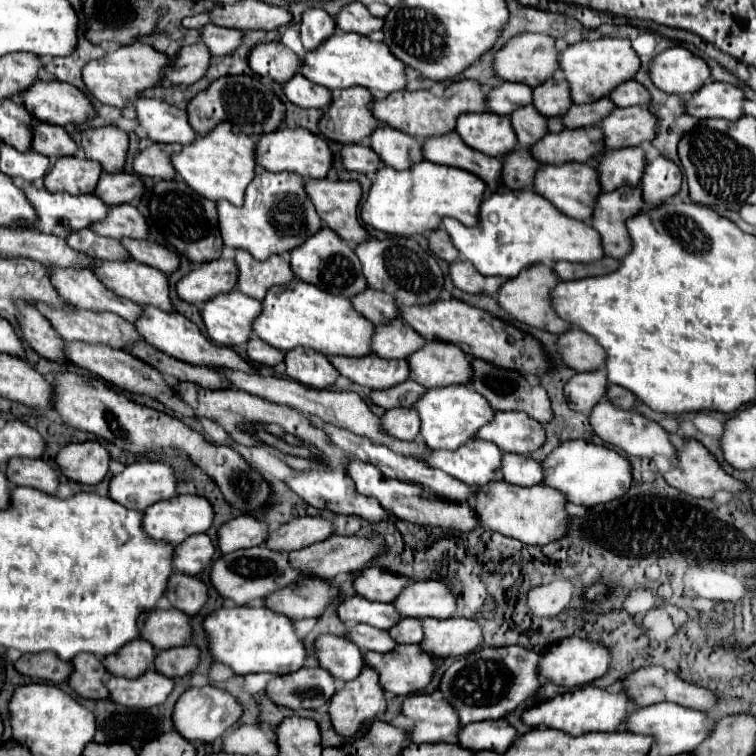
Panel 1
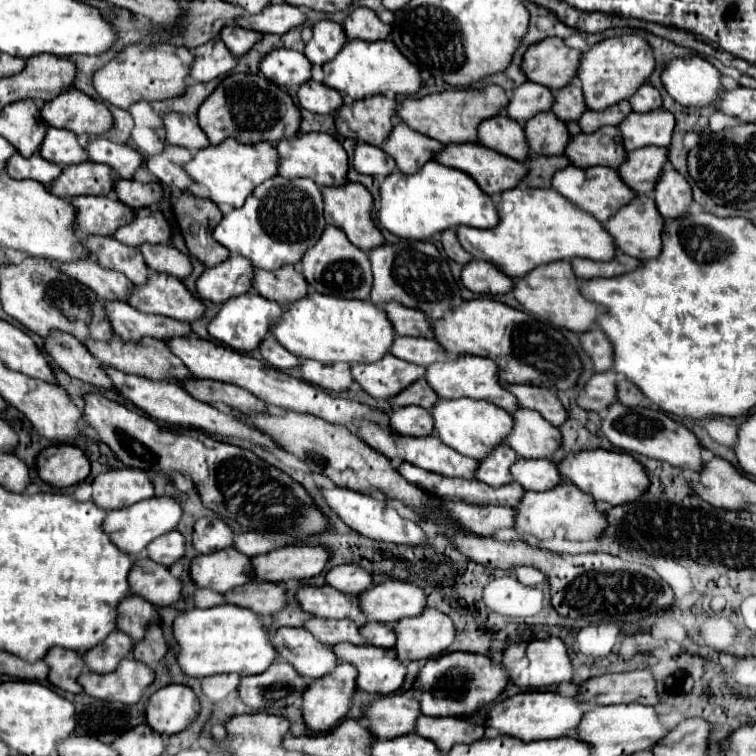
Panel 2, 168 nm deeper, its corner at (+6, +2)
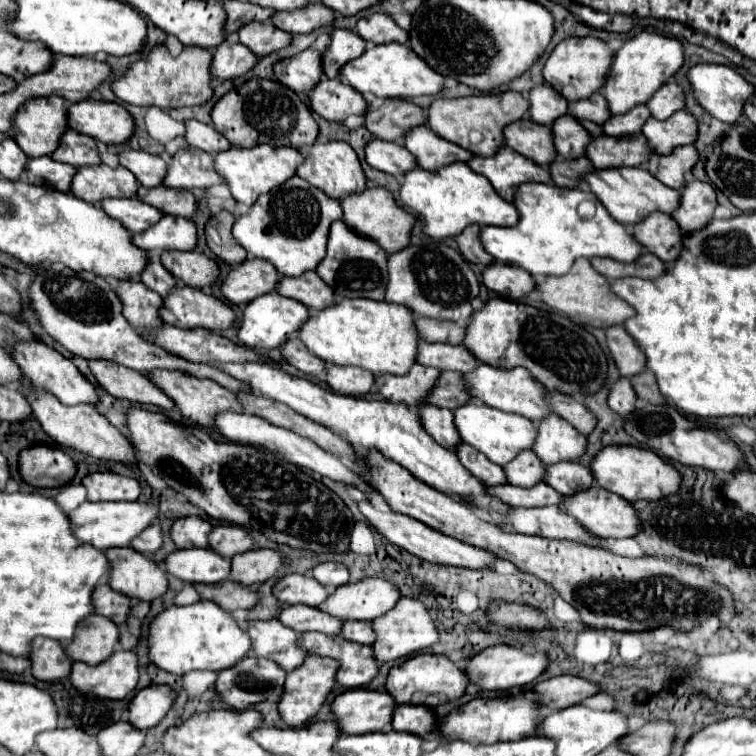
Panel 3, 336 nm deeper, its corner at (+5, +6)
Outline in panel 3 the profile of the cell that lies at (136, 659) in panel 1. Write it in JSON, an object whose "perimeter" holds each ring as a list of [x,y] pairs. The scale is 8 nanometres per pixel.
{"perimeter":[[[89,615],[79,623],[75,639],[65,645],[67,657],[73,661],[83,661],[87,665],[97,665],[105,661],[119,641],[119,629],[111,619],[103,615]]]}

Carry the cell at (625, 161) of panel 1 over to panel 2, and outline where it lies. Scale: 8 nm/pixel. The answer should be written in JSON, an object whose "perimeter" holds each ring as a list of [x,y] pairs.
{"perimeter":[[[642,147],[626,155],[624,163],[618,167],[618,175],[632,191],[650,195],[664,163],[666,147]]]}

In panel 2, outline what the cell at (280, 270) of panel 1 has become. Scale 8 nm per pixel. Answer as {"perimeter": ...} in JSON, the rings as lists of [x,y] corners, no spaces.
{"perimeter":[[[294,265],[282,267],[278,271],[254,269],[252,289],[274,303],[280,303],[280,305],[292,303],[306,295],[306,287],[308,283],[304,275]]]}

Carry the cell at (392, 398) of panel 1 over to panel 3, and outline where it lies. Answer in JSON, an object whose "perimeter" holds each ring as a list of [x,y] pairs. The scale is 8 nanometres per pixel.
{"perimeter":[[[445,371],[441,373],[433,393],[429,395],[429,403],[445,409],[457,409],[463,403],[471,403],[471,395],[463,391],[463,375],[455,371]]]}

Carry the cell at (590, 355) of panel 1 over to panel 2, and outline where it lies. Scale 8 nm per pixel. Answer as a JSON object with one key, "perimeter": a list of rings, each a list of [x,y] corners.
{"perimeter":[[[594,327],[586,333],[580,333],[580,345],[588,353],[588,357],[594,361],[594,371],[608,371],[612,367],[612,347],[606,335]]]}

